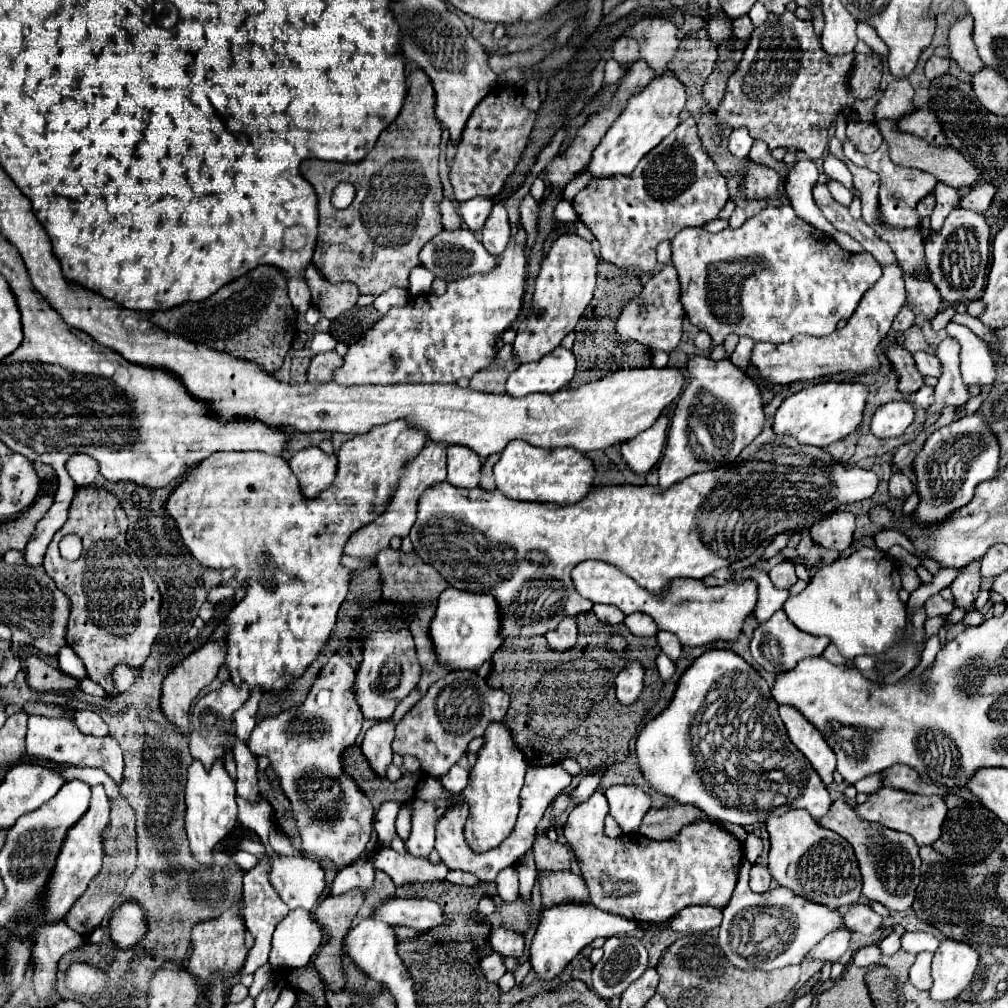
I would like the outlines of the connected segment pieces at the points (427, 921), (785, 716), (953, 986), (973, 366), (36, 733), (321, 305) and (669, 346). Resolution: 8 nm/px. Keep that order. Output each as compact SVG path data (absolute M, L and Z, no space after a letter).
M390 898L376 908L374 920L382 920L392 926L410 926L418 930L430 930L436 926L444 926L446 914L432 900Z
M780 706L780 718L786 724L788 736L796 748L810 760L814 770L820 774L822 782L828 786L832 782L832 774L836 770L836 754L826 744L820 730L816 730L794 706Z
M944 938L934 952L932 978L934 986L930 998L936 1002L956 1000L958 994L972 982L978 968L978 952L966 942Z
M950 322L946 326L946 332L948 332L948 336L952 336L960 342L962 382L966 386L970 386L970 384L978 384L978 386L994 384L996 362L988 350L988 346L962 324Z
M30 716L26 734L26 754L36 760L48 760L58 766L96 766L102 768L116 784L124 780L124 758L118 742L112 736L96 738L82 734L78 726L68 718L44 718Z
M310 264L306 270L306 280L312 290L312 304L326 316L326 318L338 318L342 312L350 310L360 292L356 286L344 282L344 284L330 284L320 276L320 272Z
M664 266L660 272L656 272L642 288L640 296L636 296L632 302L628 302L618 320L616 320L616 340L620 344L626 342L640 342L648 346L650 350L662 350L672 352L682 336L682 320L684 310L680 306L680 284L678 274L674 266Z

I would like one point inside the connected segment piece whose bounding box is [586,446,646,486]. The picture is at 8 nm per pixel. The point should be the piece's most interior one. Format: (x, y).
(610, 467)

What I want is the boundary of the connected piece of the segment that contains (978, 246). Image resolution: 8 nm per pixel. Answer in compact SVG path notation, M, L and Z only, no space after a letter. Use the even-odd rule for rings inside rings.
M954 208L942 228L932 232L924 240L924 252L928 260L928 272L932 284L938 288L942 302L948 304L968 304L978 300L986 286L986 268L988 268L988 246L990 246L990 228L982 214L972 210Z

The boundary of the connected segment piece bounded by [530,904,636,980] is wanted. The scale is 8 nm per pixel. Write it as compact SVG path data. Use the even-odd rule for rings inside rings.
M564 904L544 910L542 922L530 942L530 966L538 980L552 980L562 974L562 970L596 938L626 936L636 930L636 922L596 910L592 904Z

